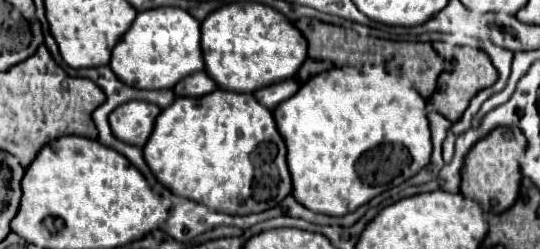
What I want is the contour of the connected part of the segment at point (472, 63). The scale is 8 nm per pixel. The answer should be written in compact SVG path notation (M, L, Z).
M434 43L434 49L448 63L448 69L444 69L444 73L440 75L438 89L430 97L428 107L434 109L434 111L438 111L438 113L442 113L452 123L456 123L460 119L460 113L464 113L464 109L468 107L468 101L480 89L486 89L488 85L496 83L496 67L492 65L492 61L488 61L488 53L484 53L482 49L474 49L474 47L452 47L448 43Z

